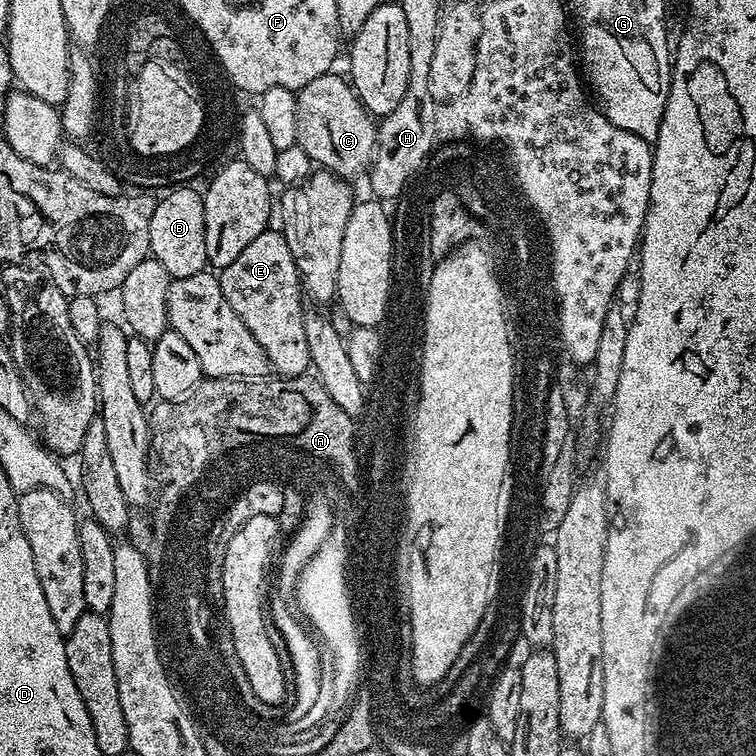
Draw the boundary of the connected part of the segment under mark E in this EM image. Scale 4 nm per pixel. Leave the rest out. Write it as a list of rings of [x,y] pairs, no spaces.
[[[269,230],[258,234],[230,266],[220,273],[222,294],[234,308],[234,313],[262,346],[271,367],[284,378],[301,377],[309,371],[312,359],[310,346],[306,343],[305,295],[302,293],[300,271],[290,246],[286,246],[283,231]]]

